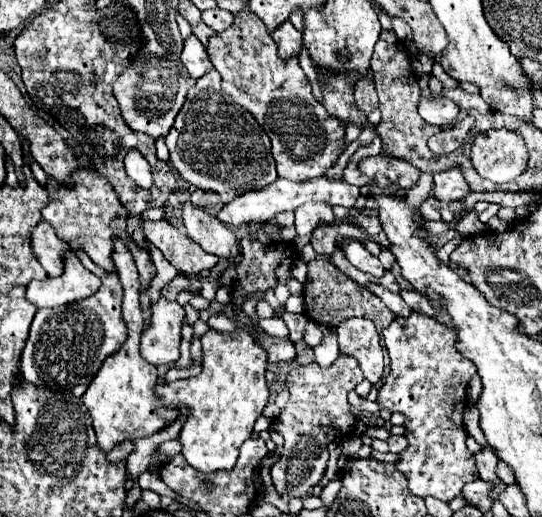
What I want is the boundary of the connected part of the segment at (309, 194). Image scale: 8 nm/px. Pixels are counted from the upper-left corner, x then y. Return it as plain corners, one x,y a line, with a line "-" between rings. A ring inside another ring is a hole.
317,177
313,181
289,181
289,179
277,179
275,183
259,189
259,191
247,191
241,197
233,199
231,203
227,203
217,219
223,223
231,223
231,225
241,225
241,223
249,223
249,221
267,221
273,215
281,213
281,211
295,211
299,205
307,203
307,201
325,201
329,205
343,205
343,207
355,207
355,197
360,195
359,187
349,185
347,181
339,181
339,179
331,179
331,177

